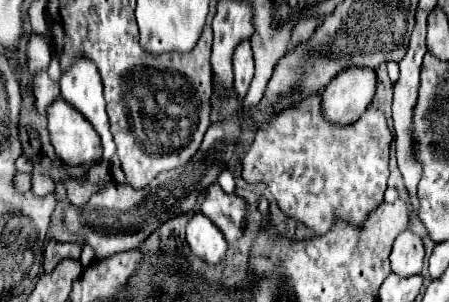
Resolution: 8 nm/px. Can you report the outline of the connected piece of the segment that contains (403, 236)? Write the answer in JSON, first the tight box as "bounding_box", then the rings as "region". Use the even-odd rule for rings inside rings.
{"bounding_box":[391,230,423,276],"region":[[[403,230],[391,248],[391,268],[399,276],[413,276],[421,274],[423,268],[423,242],[411,230]]]}

